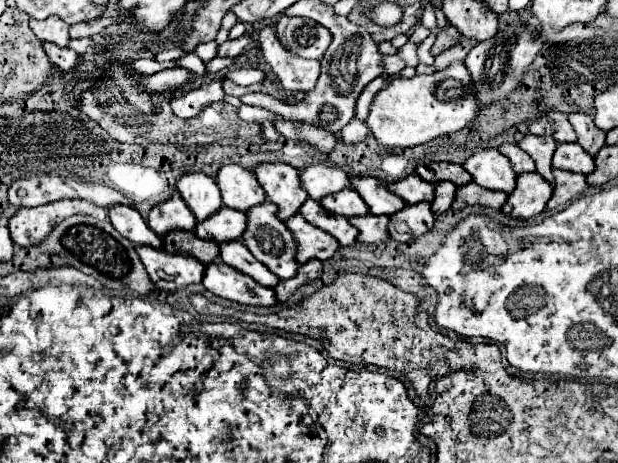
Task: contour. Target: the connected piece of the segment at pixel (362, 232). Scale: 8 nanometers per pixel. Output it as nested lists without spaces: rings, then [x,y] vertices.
[[[365,214],[349,218],[349,222],[359,230],[359,242],[363,244],[385,244],[391,240],[391,236],[387,236],[389,216]]]

